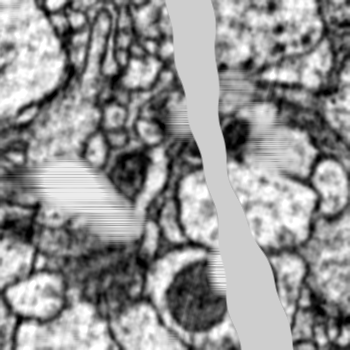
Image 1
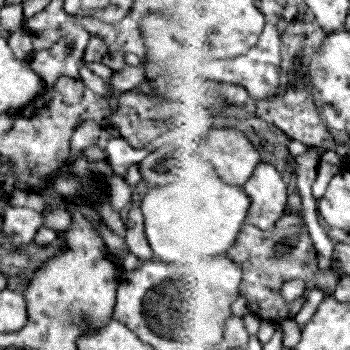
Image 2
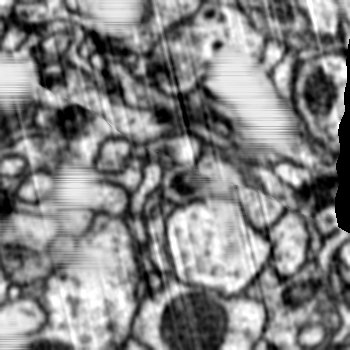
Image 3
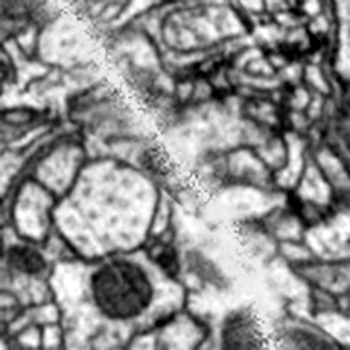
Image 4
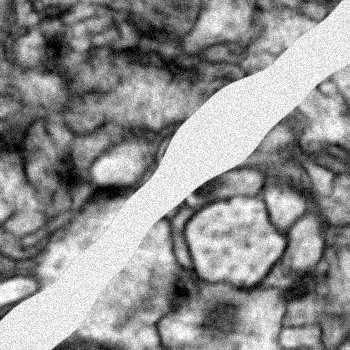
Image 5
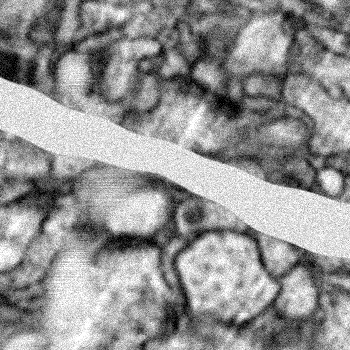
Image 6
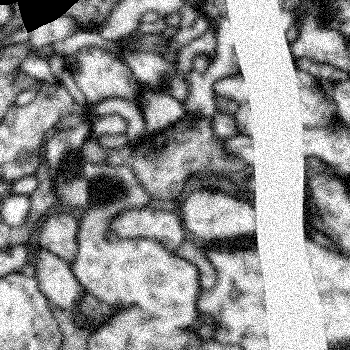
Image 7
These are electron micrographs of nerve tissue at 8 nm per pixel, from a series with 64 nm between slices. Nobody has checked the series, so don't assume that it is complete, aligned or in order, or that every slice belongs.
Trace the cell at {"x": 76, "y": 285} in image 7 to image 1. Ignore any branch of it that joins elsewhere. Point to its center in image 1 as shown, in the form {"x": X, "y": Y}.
{"x": 333, "y": 183}

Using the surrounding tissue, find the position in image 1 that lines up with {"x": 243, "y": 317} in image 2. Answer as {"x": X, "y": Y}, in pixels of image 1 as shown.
{"x": 309, "y": 314}

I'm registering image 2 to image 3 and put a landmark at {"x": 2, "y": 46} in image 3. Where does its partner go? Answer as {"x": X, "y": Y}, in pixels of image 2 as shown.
{"x": 6, "y": 58}

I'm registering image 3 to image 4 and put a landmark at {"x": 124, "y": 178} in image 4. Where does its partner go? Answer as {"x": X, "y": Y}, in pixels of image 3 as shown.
{"x": 195, "y": 214}

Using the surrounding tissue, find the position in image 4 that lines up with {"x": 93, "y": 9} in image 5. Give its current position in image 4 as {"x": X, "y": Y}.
{"x": 254, "y": 51}

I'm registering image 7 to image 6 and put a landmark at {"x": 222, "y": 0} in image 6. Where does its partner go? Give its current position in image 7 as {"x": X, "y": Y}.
{"x": 134, "y": 40}

